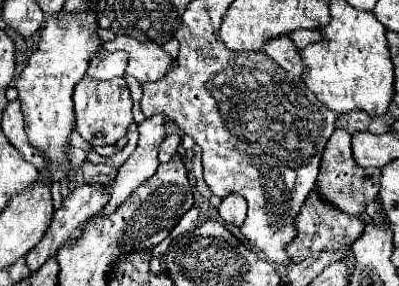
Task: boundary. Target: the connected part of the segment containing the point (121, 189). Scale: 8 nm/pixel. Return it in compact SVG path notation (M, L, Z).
M155 114L153 118L147 118L145 122L139 124L139 142L133 156L119 168L121 172L117 174L117 178L107 186L111 198L101 212L103 216L111 214L123 200L127 200L127 196L137 186L141 186L141 182L145 182L157 172L157 166L159 166L157 152L161 142L167 136L167 130L165 130L167 120L169 118L165 118L163 114Z

